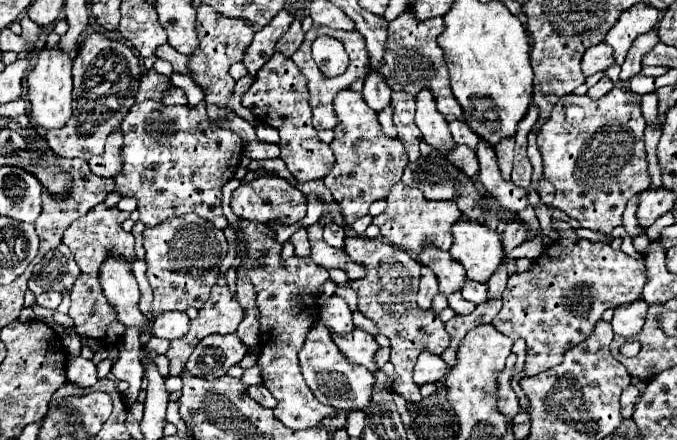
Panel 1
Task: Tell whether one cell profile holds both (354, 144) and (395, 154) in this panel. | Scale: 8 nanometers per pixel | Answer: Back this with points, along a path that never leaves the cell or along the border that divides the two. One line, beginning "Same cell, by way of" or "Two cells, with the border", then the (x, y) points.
Same cell, by way of (357, 146), (388, 148)

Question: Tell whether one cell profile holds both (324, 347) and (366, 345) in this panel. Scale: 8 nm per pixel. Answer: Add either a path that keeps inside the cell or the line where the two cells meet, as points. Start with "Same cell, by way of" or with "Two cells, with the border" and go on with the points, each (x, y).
Two cells, with the border (330, 331), (334, 344), (338, 346), (350, 364), (365, 366), (365, 369), (373, 373)

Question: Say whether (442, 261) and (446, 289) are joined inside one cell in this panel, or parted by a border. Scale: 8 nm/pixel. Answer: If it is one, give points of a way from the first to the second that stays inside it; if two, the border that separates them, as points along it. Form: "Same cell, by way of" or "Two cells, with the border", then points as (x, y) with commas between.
Same cell, by way of (452, 283)

